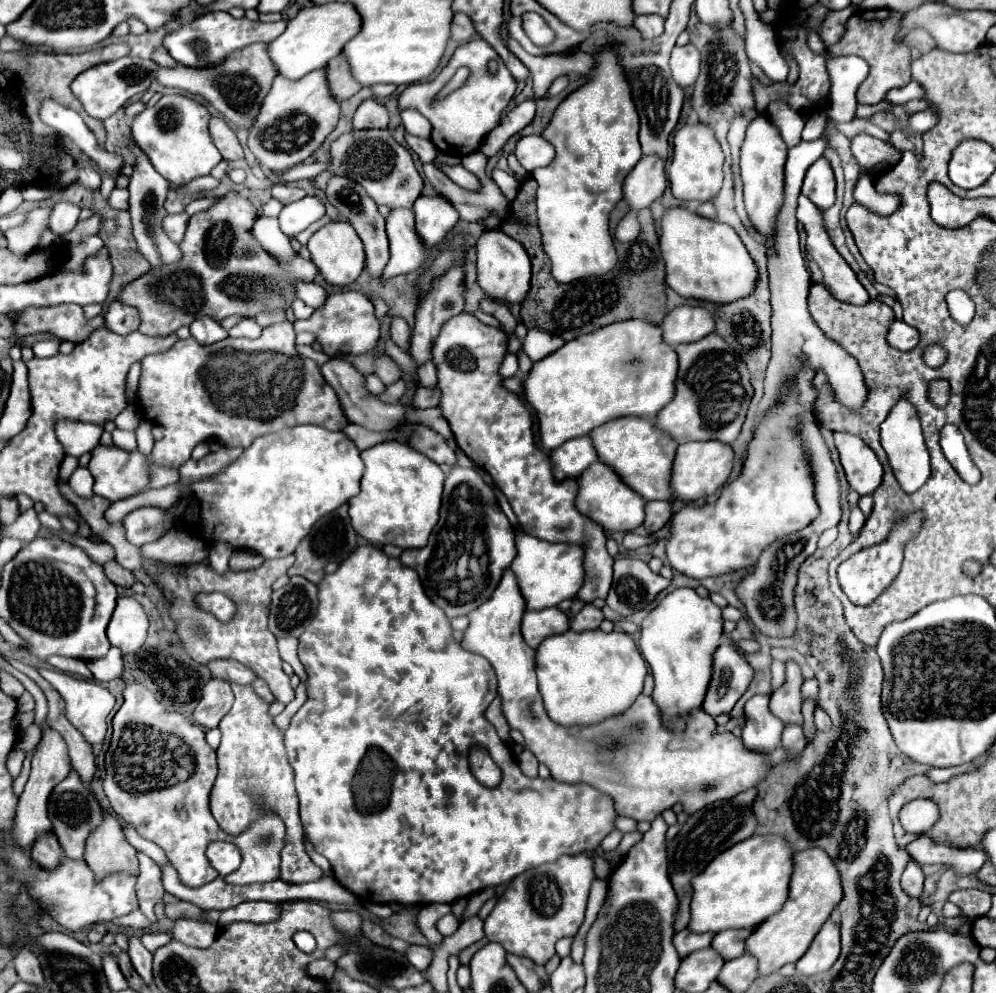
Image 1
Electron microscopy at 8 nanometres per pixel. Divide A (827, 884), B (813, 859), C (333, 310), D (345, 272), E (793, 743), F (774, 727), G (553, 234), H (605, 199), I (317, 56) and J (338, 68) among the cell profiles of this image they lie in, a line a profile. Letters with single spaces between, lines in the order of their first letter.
A B
C
D
E
F
G H
I
J

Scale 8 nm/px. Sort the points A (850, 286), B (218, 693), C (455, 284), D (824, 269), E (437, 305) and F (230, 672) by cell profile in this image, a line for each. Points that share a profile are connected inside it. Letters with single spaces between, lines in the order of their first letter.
A D
B
C E
F

